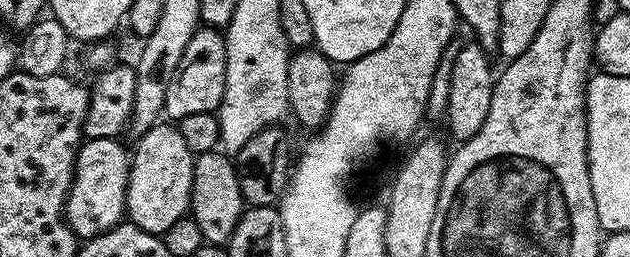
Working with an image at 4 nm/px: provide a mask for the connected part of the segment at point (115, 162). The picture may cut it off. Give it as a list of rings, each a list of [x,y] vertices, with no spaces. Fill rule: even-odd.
[[[114,137],[84,140],[75,156],[75,174],[67,192],[65,216],[76,238],[90,239],[124,224],[127,217],[127,185],[131,181],[129,149]]]

